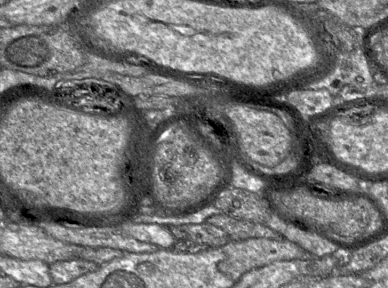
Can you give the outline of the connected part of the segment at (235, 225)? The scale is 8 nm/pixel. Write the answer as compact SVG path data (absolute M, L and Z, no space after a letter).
M224 213L210 216L205 223L223 229L229 235L230 240L247 240L250 238L285 239L283 235L263 223L236 219Z

